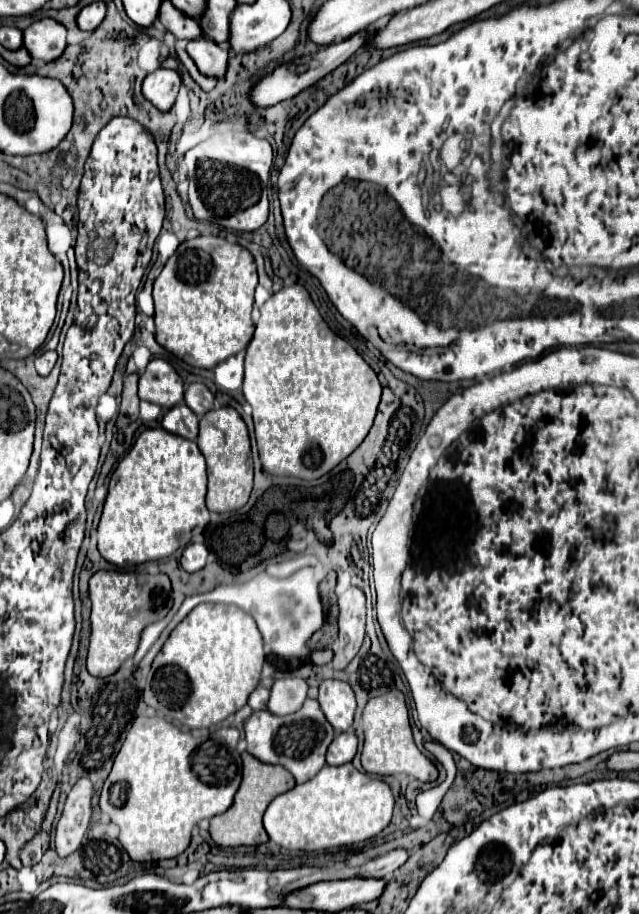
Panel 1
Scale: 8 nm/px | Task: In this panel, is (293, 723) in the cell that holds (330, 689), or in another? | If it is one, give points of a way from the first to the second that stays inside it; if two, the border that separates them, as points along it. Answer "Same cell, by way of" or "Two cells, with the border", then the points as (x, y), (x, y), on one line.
Two cells, with the border (318, 699), (321, 710), (325, 715), (325, 718), (327, 718), (329, 724), (333, 726), (334, 731), (336, 733)

